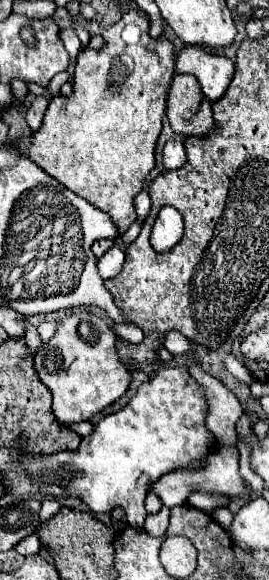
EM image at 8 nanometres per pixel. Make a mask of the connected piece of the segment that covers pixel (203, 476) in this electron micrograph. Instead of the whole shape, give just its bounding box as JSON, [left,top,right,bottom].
[149,447,249,507]

